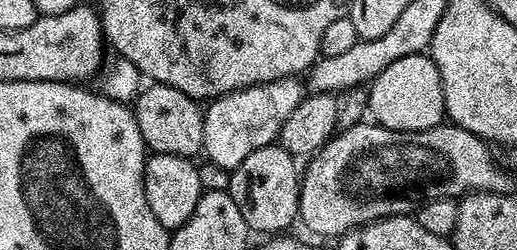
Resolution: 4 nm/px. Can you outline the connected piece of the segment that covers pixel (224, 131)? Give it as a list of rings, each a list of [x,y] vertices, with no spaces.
[[[298,78],[273,80],[267,84],[241,88],[209,101],[205,105],[202,118],[204,156],[218,168],[233,170],[240,166],[240,162],[244,162],[244,158],[248,158],[248,154],[252,154],[252,150],[260,150],[275,143],[284,122],[288,122],[288,114],[292,114],[292,110],[296,110],[296,106],[302,101],[304,84],[300,81]]]

